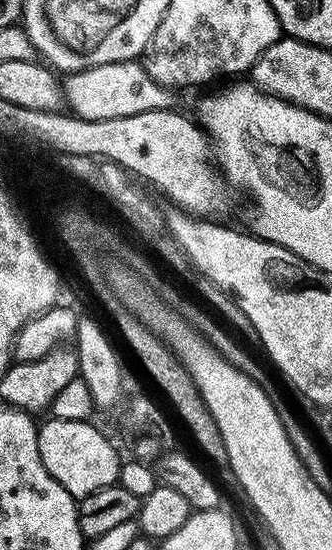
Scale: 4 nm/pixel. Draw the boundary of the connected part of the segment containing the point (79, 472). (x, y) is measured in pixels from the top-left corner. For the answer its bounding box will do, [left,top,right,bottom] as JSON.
[37,417,122,500]

